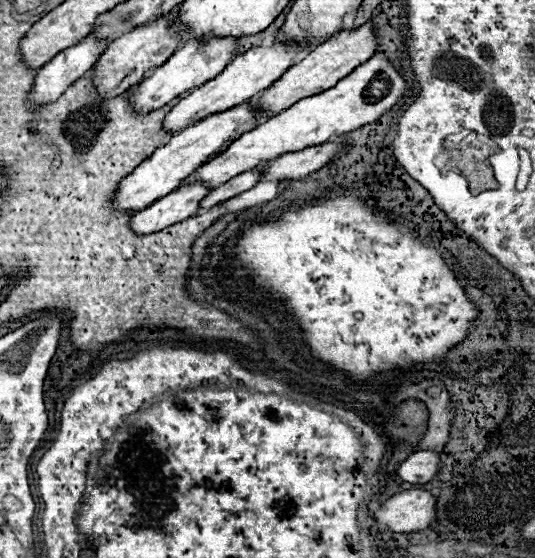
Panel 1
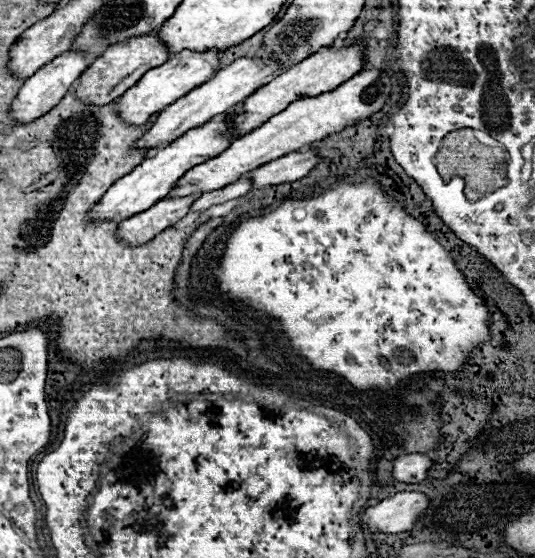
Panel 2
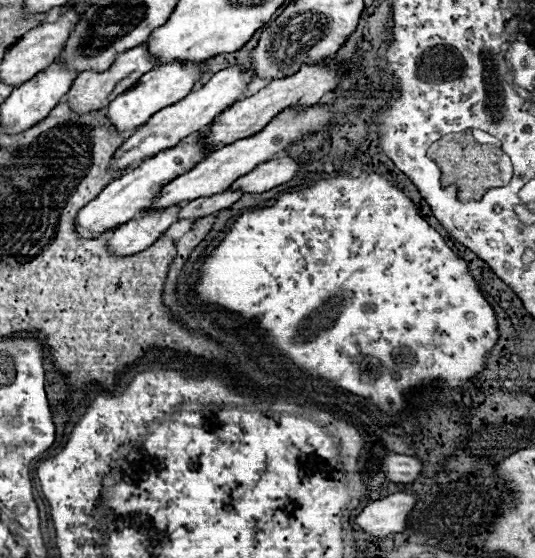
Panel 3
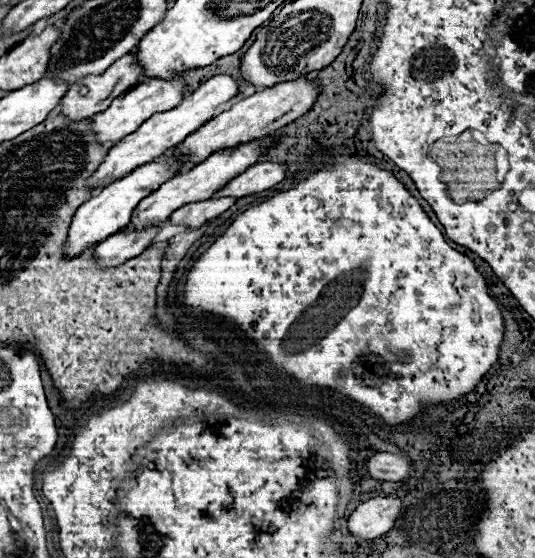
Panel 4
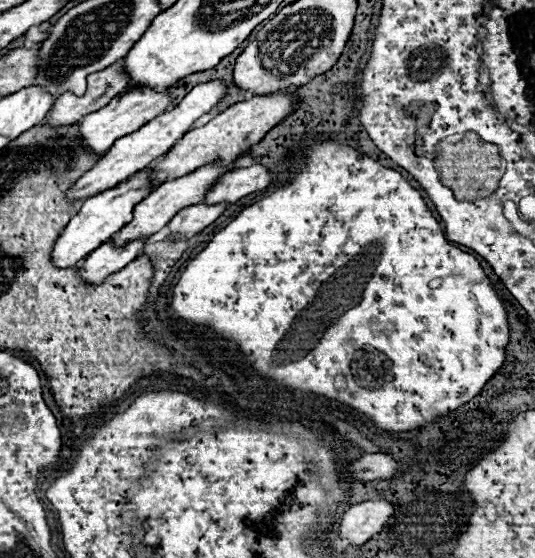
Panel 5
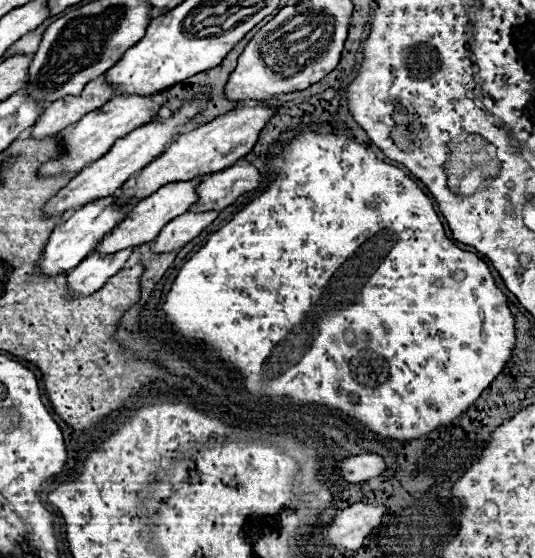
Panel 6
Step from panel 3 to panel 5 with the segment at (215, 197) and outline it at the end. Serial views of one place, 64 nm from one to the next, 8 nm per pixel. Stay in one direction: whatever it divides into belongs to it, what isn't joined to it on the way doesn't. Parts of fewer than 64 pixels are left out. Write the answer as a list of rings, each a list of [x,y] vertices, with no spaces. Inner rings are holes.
[[[220,202],[220,204],[194,204],[194,206],[180,210],[180,214],[176,214],[168,222],[168,228],[172,232],[170,236],[172,238],[176,238],[176,236],[192,238],[194,234],[202,232],[208,224],[212,224],[226,208],[228,208],[228,204]]]

